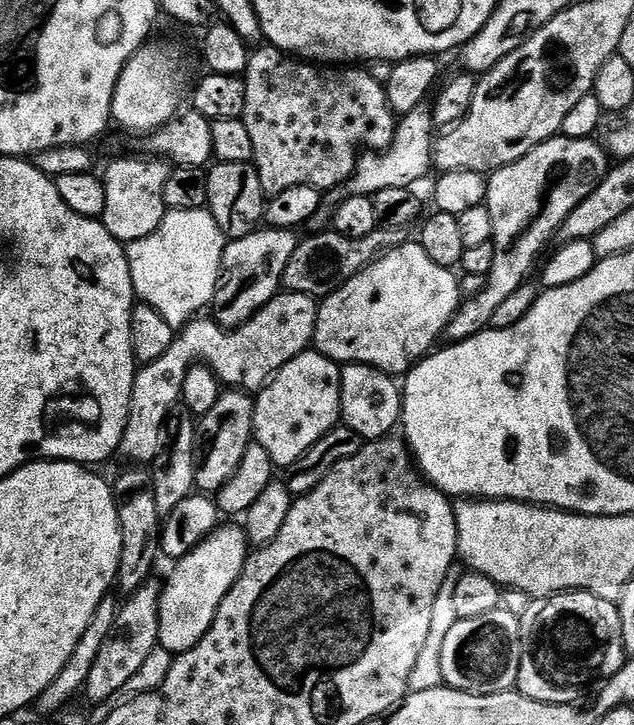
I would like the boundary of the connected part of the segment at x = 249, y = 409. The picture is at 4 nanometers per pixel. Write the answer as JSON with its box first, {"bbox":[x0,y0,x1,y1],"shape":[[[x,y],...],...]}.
{"bbox":[195,390,255,494],"shape":[[[226,390],[220,395],[214,409],[210,410],[205,416],[201,417],[198,424],[199,435],[210,443],[208,450],[203,451],[200,463],[197,465],[195,474],[196,488],[204,494],[214,494],[227,484],[230,477],[237,472],[243,454],[252,442],[253,433],[253,414],[255,412],[255,399],[242,390]]]}

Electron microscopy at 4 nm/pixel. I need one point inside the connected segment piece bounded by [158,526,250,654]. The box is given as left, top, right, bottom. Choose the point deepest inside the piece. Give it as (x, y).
(187, 605)

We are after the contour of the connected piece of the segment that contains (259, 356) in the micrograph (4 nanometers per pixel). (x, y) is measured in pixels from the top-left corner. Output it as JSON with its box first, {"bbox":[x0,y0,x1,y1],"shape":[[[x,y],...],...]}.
{"bbox":[119,291,318,466],"shape":[[[281,291],[262,310],[258,310],[246,323],[240,324],[237,328],[221,328],[215,319],[200,320],[204,318],[193,318],[179,329],[174,343],[158,362],[150,362],[143,365],[136,373],[134,390],[130,398],[130,410],[128,421],[124,427],[124,436],[120,440],[119,451],[126,455],[140,466],[148,466],[161,455],[160,435],[164,432],[164,419],[172,412],[172,407],[181,401],[183,380],[186,378],[188,368],[194,362],[206,362],[212,369],[213,374],[219,383],[224,386],[239,386],[244,390],[259,390],[275,376],[286,362],[290,362],[298,354],[309,351],[316,335],[316,314],[318,304],[315,299],[301,292]]]}

